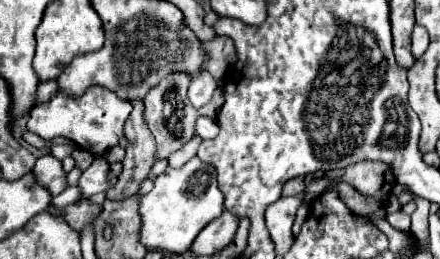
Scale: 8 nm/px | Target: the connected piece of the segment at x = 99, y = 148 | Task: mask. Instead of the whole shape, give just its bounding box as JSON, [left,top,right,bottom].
[27,86,131,154]

